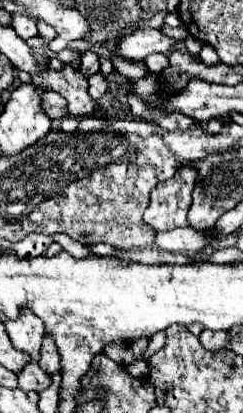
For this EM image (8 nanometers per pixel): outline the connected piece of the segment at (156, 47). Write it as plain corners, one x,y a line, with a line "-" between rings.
141,27
135,33
121,39
121,43
117,47
117,53
127,61
143,61
151,53
169,55
175,49
177,49
177,41
165,37
161,33
161,29

